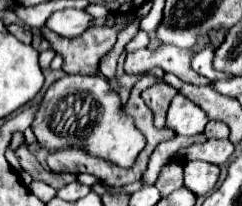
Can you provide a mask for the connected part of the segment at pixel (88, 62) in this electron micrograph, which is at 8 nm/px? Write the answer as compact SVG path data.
M128 24L108 26L92 26L84 34L76 38L60 38L48 30L42 30L44 38L50 40L52 48L64 56L62 70L66 74L94 74L100 58L114 46L120 28Z

